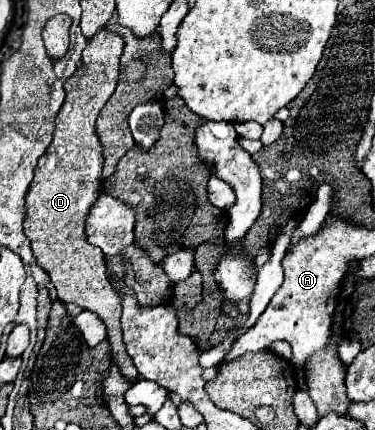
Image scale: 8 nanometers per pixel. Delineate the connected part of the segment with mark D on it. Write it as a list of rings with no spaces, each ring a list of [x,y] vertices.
[[[101,27],[87,43],[81,55],[81,65],[65,81],[65,103],[57,113],[57,127],[47,151],[39,157],[31,189],[25,195],[27,215],[23,221],[25,235],[31,241],[37,265],[45,269],[63,303],[75,303],[81,309],[93,311],[107,327],[111,357],[131,383],[139,381],[139,373],[125,351],[121,337],[121,297],[113,291],[103,261],[103,251],[87,243],[85,215],[101,193],[103,155],[95,133],[95,121],[113,95],[119,79],[119,59],[123,55],[123,37]]]

